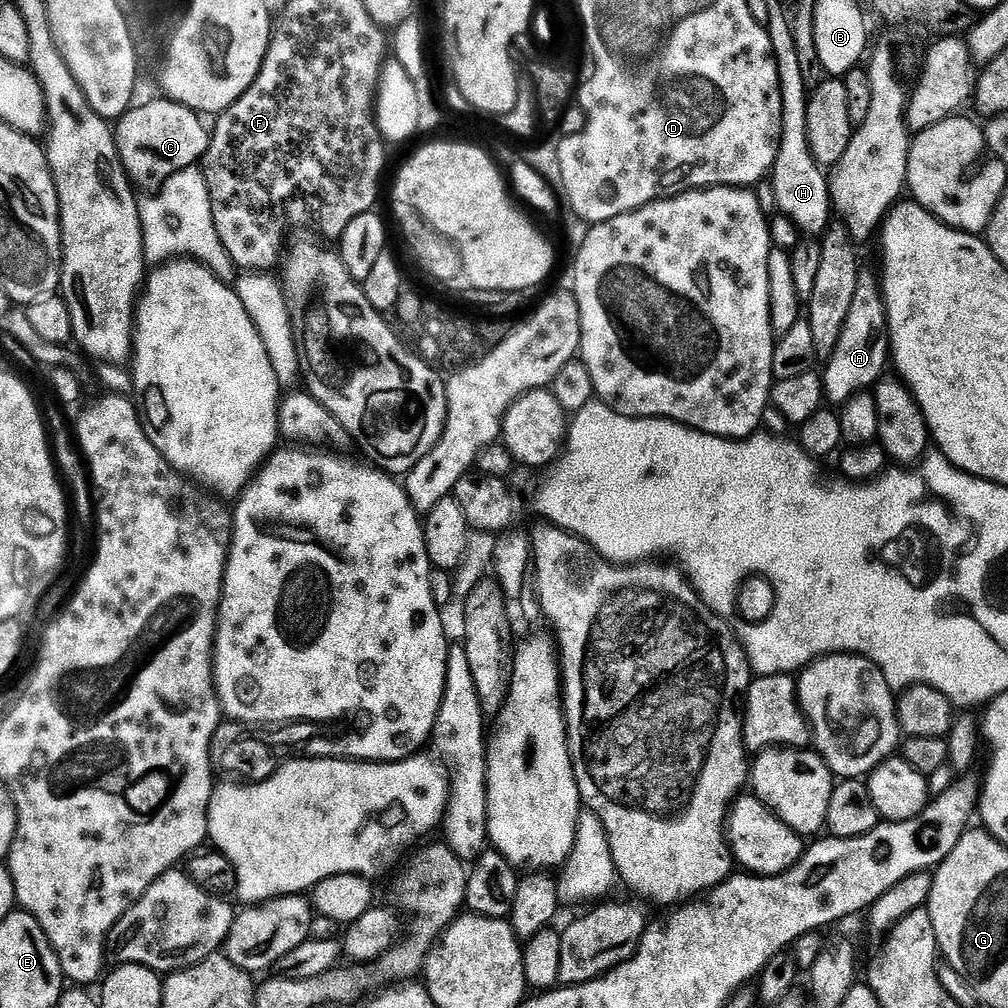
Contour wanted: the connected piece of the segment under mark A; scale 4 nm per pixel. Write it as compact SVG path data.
M868 270L861 271L858 286L854 290L854 302L850 302L850 314L846 314L846 326L842 326L842 338L838 338L838 346L834 346L834 354L826 361L822 379L827 403L832 406L843 406L851 396L871 389L881 376L885 375L884 363L890 360L890 344L886 337L888 330L888 305L884 302L884 290L881 281Z

